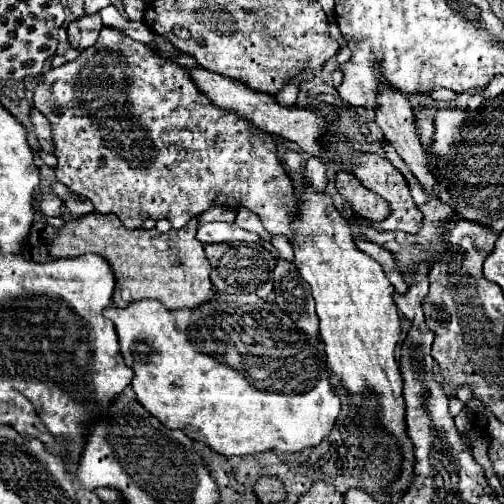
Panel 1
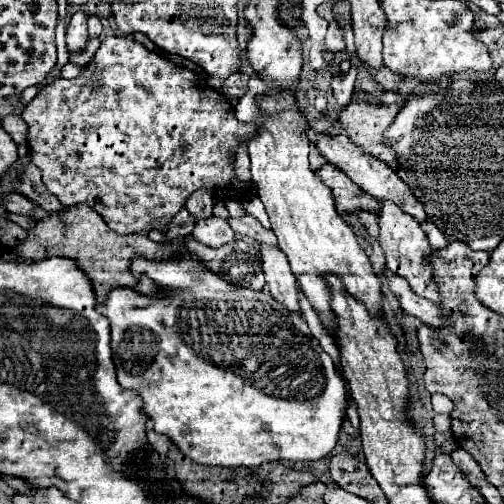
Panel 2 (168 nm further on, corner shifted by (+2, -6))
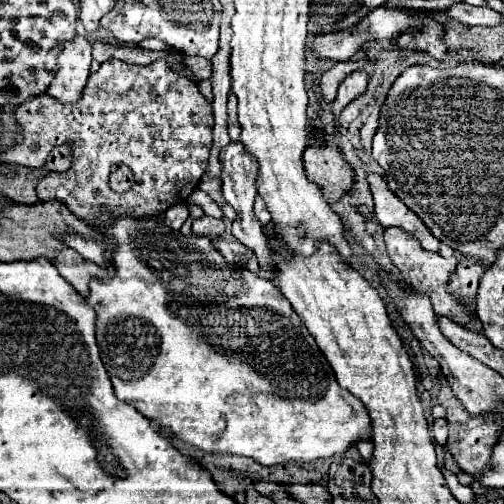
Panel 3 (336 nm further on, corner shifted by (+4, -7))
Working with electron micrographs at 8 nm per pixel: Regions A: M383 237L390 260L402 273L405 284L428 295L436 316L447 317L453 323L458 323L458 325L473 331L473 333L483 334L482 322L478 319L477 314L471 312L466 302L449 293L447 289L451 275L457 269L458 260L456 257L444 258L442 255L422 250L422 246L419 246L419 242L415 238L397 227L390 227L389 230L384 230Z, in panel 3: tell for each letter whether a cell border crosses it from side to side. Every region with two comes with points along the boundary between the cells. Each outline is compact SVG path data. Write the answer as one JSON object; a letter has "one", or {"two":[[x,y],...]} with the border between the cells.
{"A":"one"}

